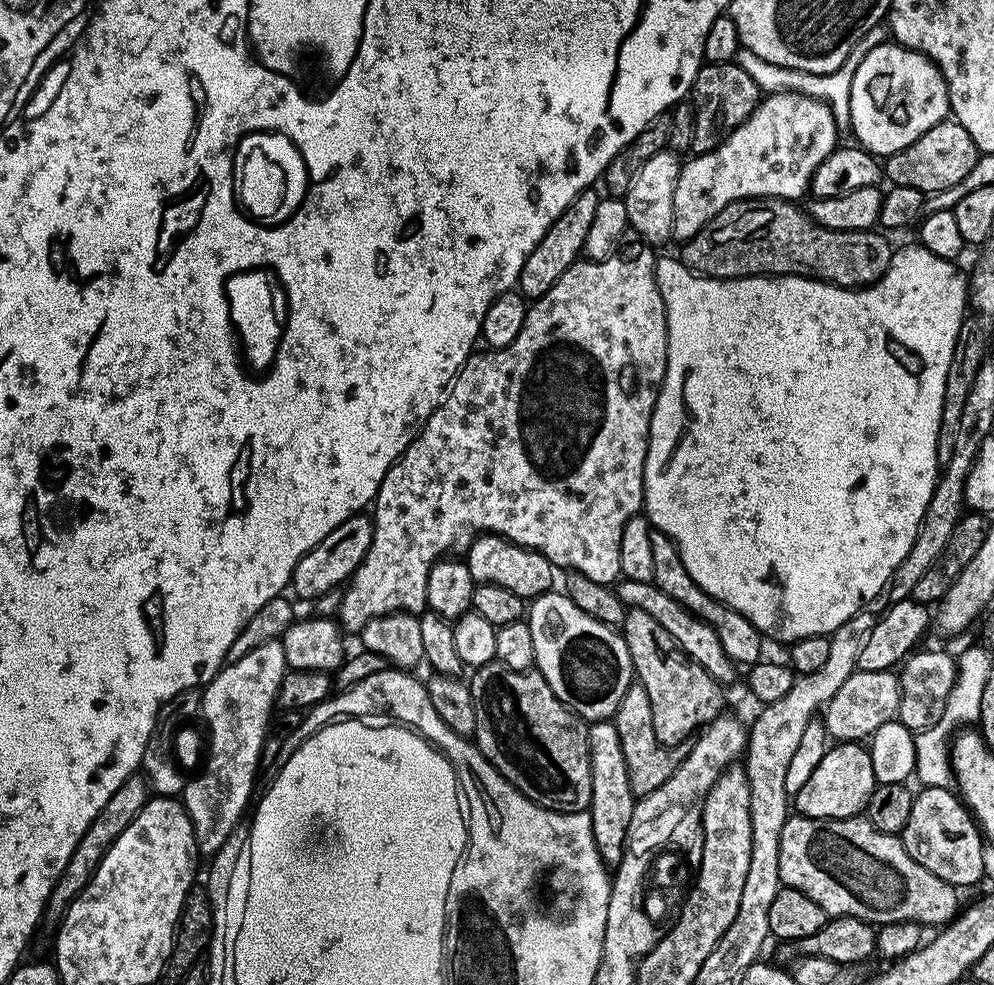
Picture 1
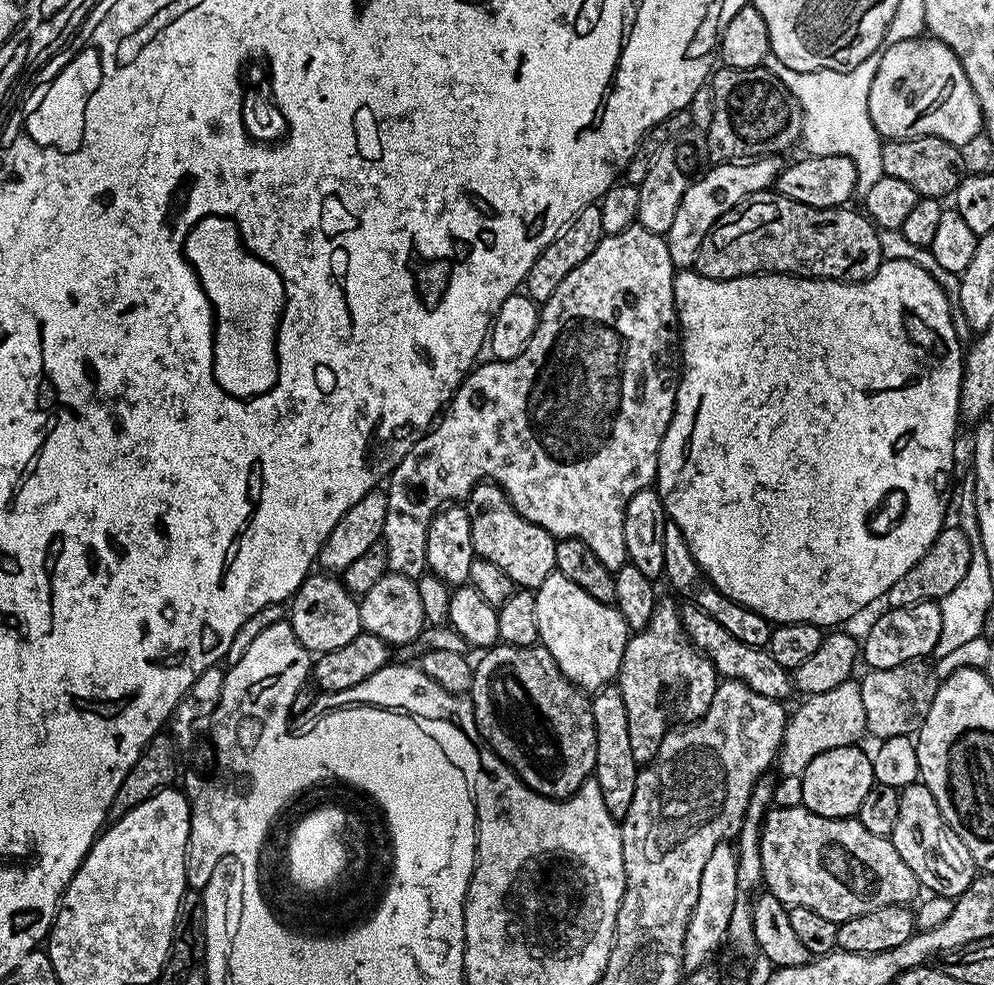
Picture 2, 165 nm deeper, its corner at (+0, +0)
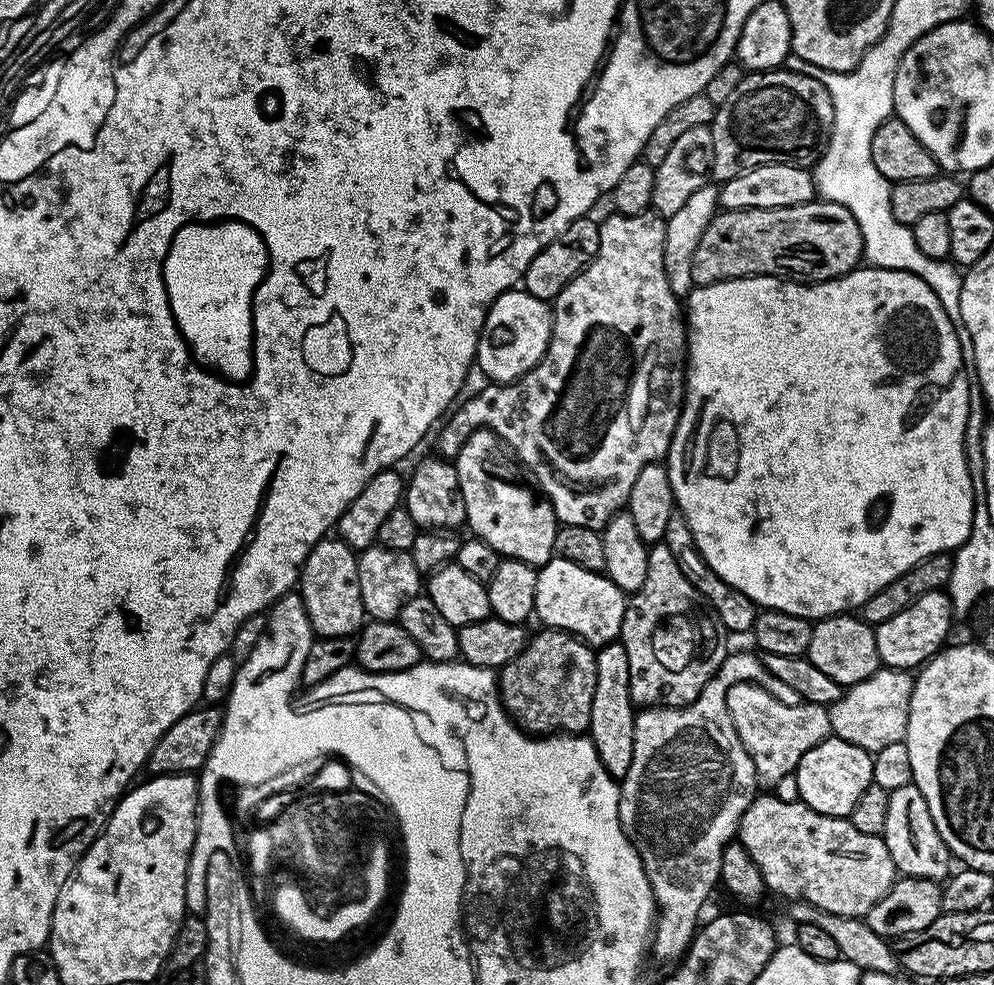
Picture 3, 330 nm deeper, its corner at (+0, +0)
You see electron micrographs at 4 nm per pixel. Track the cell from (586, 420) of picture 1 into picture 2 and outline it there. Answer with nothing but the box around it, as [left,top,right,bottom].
[382,226,682,578]

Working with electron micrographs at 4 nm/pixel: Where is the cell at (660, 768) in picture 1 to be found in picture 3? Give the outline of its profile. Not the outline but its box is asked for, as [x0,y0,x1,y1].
[618,542,730,708]

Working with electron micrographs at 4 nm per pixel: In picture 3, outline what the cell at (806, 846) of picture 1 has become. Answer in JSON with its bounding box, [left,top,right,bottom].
[738,794,898,918]

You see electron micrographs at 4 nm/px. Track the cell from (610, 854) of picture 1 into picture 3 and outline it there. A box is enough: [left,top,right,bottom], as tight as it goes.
[587,642,637,781]

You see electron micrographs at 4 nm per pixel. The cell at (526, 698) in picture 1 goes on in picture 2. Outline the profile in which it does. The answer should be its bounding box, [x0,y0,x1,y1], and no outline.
[470,642,596,802]

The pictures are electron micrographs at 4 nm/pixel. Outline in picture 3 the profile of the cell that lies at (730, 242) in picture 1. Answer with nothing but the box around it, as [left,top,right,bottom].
[694,198,864,285]

